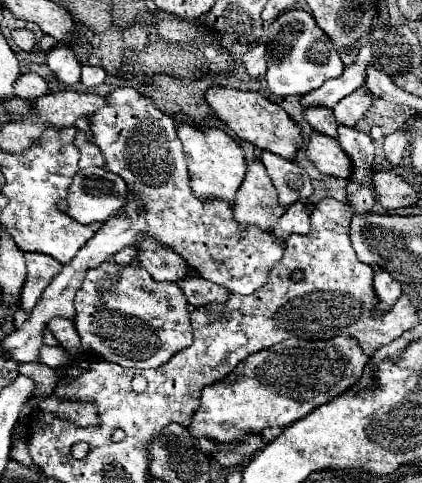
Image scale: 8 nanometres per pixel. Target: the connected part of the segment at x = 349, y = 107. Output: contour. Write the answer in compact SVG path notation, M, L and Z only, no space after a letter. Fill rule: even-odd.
M360 88L356 92L352 92L350 96L342 98L336 106L334 106L334 116L340 124L346 126L356 126L356 122L366 114L366 110L372 106L372 98L368 94L366 88Z

